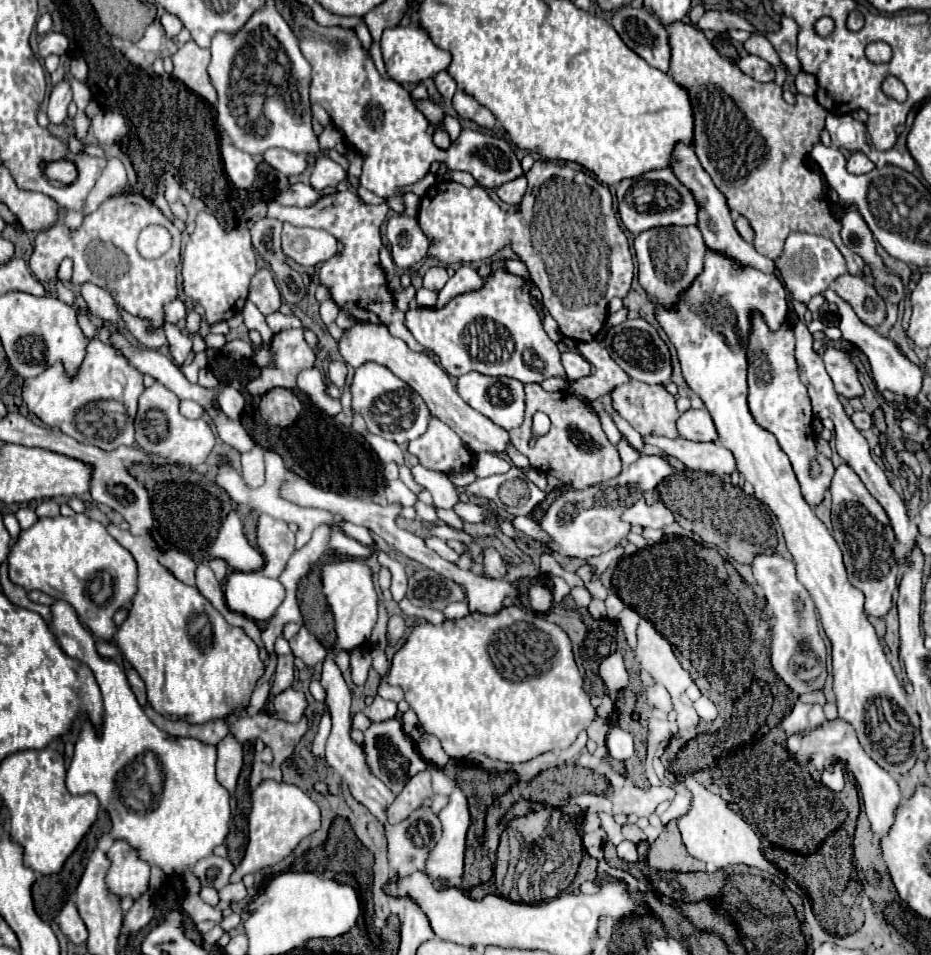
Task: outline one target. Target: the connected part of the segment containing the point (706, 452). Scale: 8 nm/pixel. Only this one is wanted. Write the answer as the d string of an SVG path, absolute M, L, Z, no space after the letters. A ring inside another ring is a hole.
M646 435L644 443L656 445L662 453L682 461L688 469L698 469L698 471L716 473L716 475L732 473L736 469L732 453L716 441L696 443L682 437L668 439L660 435Z

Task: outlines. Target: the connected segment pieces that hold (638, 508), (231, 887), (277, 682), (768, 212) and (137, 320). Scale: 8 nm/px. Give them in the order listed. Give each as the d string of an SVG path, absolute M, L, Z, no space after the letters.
M638 501L622 513L622 521L630 523L630 525L642 525L642 527L658 529L658 527L674 523L674 517L672 517L672 511L662 501L654 501L652 505Z
M228 883L226 887L218 889L218 895L220 895L220 901L236 903L236 901L246 897L246 887L242 883Z
M284 655L284 657L278 657L276 673L274 673L274 677L272 677L272 695L270 695L270 699L272 699L274 695L278 695L280 691L288 689L288 687L292 685L292 681L294 681L294 655Z
M684 21L668 23L668 45L672 51L670 57L670 75L688 89L692 107L694 107L694 151L712 177L714 185L728 199L728 207L744 215L754 229L754 247L758 253L776 261L784 253L784 243L790 233L812 233L832 239L840 253L846 257L848 269L852 275L864 275L864 261L858 253L848 249L842 239L842 223L832 215L830 199L826 195L826 183L820 173L806 169L804 157L810 153L812 145L818 143L818 133L824 127L828 111L814 99L796 93L796 105L788 105L782 99L782 89L776 83L758 83L752 77L744 75L734 63L718 55L712 43L704 33Z
M120 309L120 313L122 313L122 317L124 317L126 325L128 325L128 331L130 331L144 347L148 347L148 349L158 349L158 347L162 347L162 345L168 345L162 327L154 327L150 319L146 319L146 317L134 317L134 315L130 315L130 313L124 313L122 309Z

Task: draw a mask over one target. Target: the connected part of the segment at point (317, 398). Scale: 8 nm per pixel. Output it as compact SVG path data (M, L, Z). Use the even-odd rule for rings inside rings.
M316 367L306 369L306 371L302 371L302 373L298 375L298 389L304 391L304 393L310 397L310 401L312 401L318 409L322 409L326 415L332 417L332 415L340 413L340 409L342 409L340 399L332 399L332 397L326 393L326 383L322 381L322 373L320 373Z

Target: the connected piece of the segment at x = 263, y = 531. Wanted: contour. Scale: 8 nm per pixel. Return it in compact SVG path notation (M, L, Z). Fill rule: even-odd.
M260 515L256 529L256 545L264 557L262 573L266 577L278 579L294 553L294 533L284 521L270 515Z

